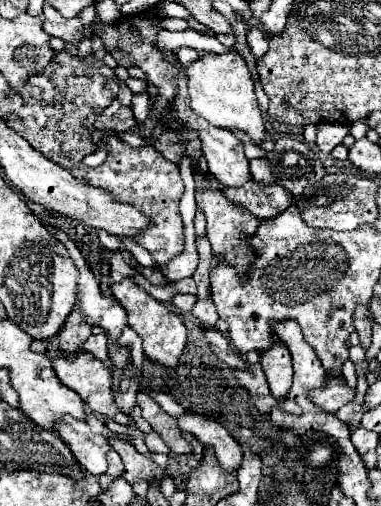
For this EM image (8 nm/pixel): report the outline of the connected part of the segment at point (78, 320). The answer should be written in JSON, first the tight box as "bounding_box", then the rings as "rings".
{"bounding_box":[32,306,92,358],"rings":[[[74,306],[74,310],[66,318],[66,326],[62,326],[62,330],[50,342],[32,340],[32,350],[40,354],[48,354],[50,358],[58,356],[60,350],[68,354],[76,354],[80,346],[90,338],[90,334],[92,334],[92,326],[84,320],[82,308]]]}

